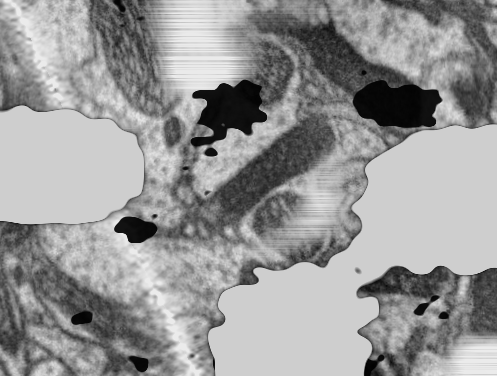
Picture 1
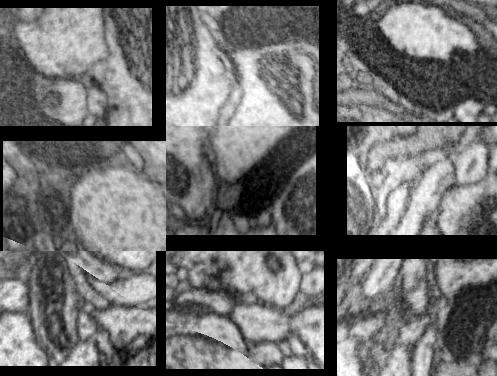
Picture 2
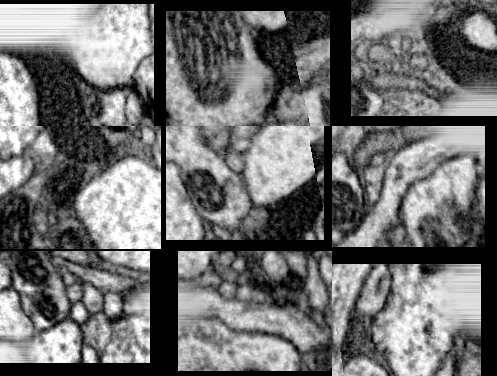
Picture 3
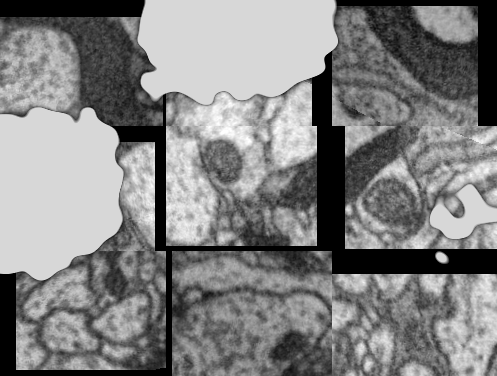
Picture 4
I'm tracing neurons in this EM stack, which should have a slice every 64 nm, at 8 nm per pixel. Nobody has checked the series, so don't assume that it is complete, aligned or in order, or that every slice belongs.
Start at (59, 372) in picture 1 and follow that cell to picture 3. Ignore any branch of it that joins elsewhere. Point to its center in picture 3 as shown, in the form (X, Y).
(58, 351)

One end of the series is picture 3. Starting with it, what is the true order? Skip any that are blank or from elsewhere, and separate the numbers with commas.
3, 4, 2, 1

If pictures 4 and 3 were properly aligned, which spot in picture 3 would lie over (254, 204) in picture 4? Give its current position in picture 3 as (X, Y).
(240, 231)

